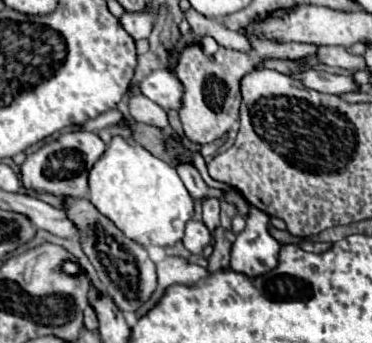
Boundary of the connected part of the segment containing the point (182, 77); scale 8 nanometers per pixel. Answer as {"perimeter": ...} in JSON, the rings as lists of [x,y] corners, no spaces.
{"perimeter":[[[250,38],[252,42],[252,52],[250,54],[240,54],[236,50],[228,50],[228,48],[218,48],[218,52],[214,54],[214,60],[210,56],[206,56],[202,52],[202,46],[198,44],[192,44],[192,46],[186,46],[182,52],[180,52],[180,60],[178,60],[178,66],[176,66],[176,76],[184,88],[184,94],[182,94],[182,102],[180,102],[180,110],[178,110],[178,116],[180,116],[180,122],[182,122],[182,128],[184,128],[184,136],[194,142],[194,144],[210,144],[214,140],[218,140],[220,136],[224,136],[236,122],[238,122],[238,108],[240,108],[240,76],[248,74],[254,70],[254,64],[258,64],[260,60],[264,58],[306,58],[306,56],[314,56],[316,54],[316,46],[312,44],[272,44],[268,40],[256,40],[256,38]]]}

